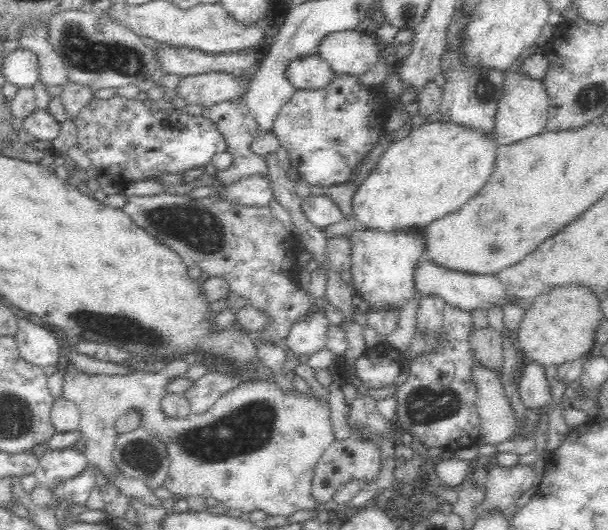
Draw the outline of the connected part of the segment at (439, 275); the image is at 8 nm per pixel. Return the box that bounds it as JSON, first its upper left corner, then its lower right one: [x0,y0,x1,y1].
[412,260,506,311]

